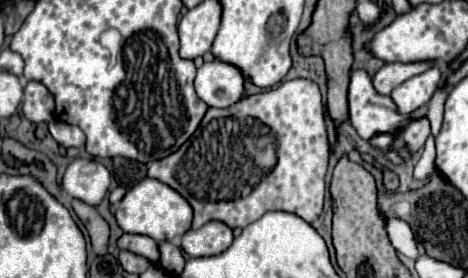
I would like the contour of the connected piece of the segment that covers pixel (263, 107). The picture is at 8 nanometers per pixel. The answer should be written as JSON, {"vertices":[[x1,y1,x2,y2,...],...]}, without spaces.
{"vertices":[[289,79,273,89,249,95,229,109,209,107,193,137,169,157,153,161,147,175,173,187,189,201,195,211,193,229,213,219,223,221,231,229,243,229,267,211,289,211,313,223,323,211,327,167,329,143,319,87,311,79]]}

